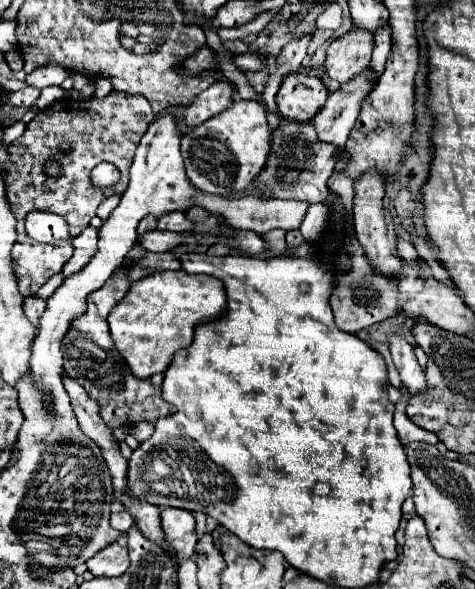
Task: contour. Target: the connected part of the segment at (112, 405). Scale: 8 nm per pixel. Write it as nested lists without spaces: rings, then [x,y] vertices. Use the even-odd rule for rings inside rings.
[[[90,301],[84,317],[78,317],[74,321],[78,331],[74,335],[66,335],[64,339],[64,371],[68,373],[68,377],[80,383],[86,389],[86,393],[98,401],[100,413],[106,425],[112,429],[130,427],[138,421],[156,423],[160,417],[172,415],[176,409],[164,403],[160,389],[156,389],[150,379],[144,379],[144,381],[136,379],[130,373],[124,359],[120,357],[120,353],[114,351],[114,343],[110,339],[108,323],[106,323],[108,309],[104,305],[104,315],[100,313],[100,309],[102,309],[100,305]],[[108,355],[112,357],[112,361],[106,361]]]

